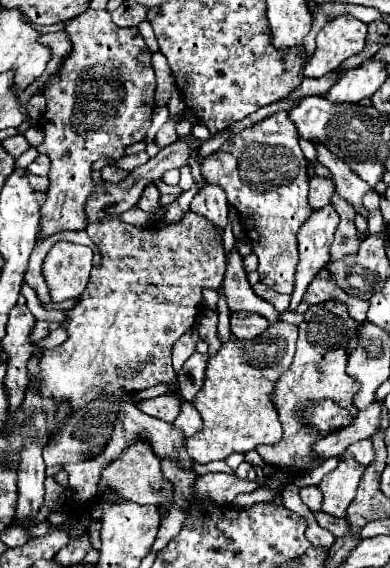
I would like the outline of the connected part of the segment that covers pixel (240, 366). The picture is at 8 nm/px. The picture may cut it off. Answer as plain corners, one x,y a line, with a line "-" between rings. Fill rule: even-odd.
272,323
256,339
226,341
218,353
208,359
204,387
194,399
204,427
184,439
188,455
198,463
224,461
232,453
246,453
256,445
276,445
282,437
282,425
272,405
272,389
278,375
290,367
296,349
298,327
292,323

